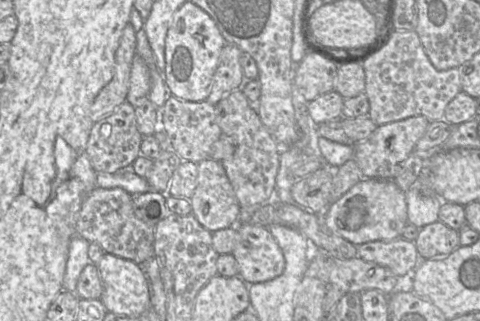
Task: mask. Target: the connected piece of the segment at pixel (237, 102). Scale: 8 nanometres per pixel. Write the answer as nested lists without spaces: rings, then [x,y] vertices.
[[[241,89],[223,97],[215,107],[223,134],[236,142],[234,155],[222,164],[241,207],[267,202],[274,195],[280,168],[281,150],[278,143],[262,123],[257,108]]]

